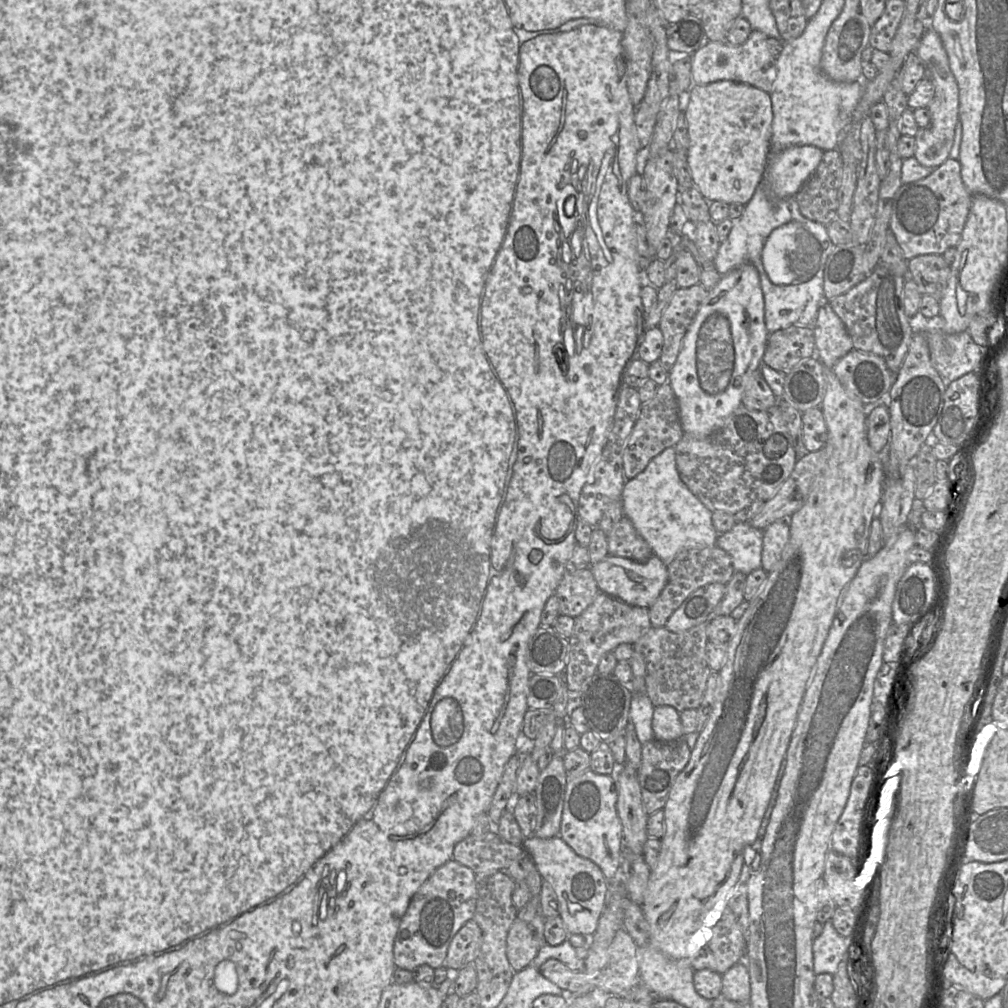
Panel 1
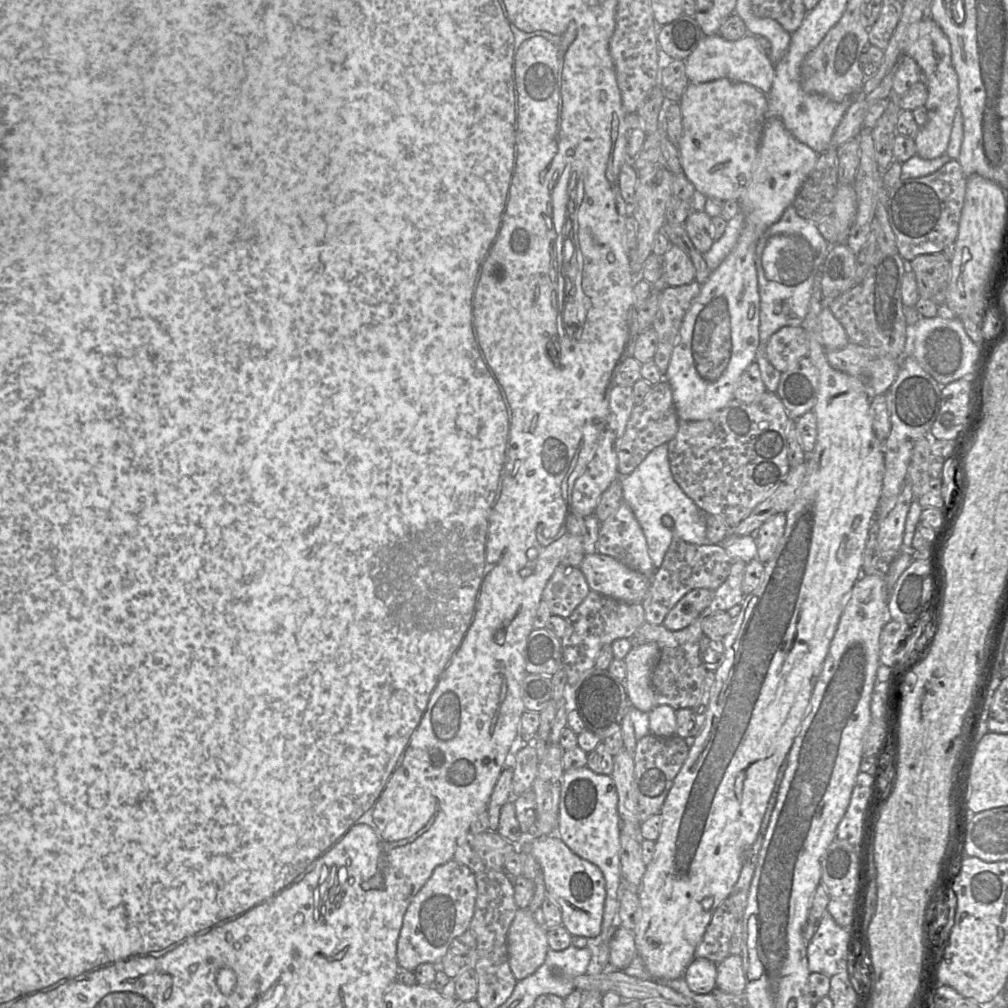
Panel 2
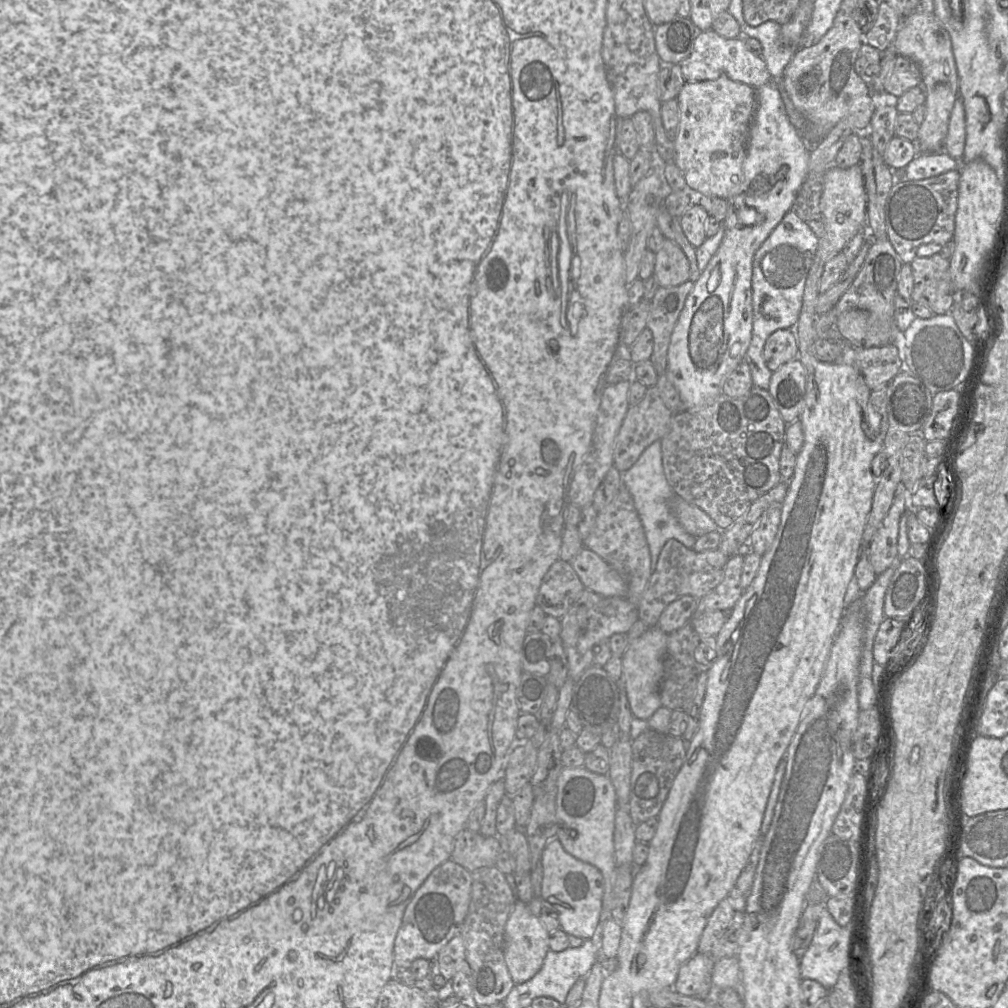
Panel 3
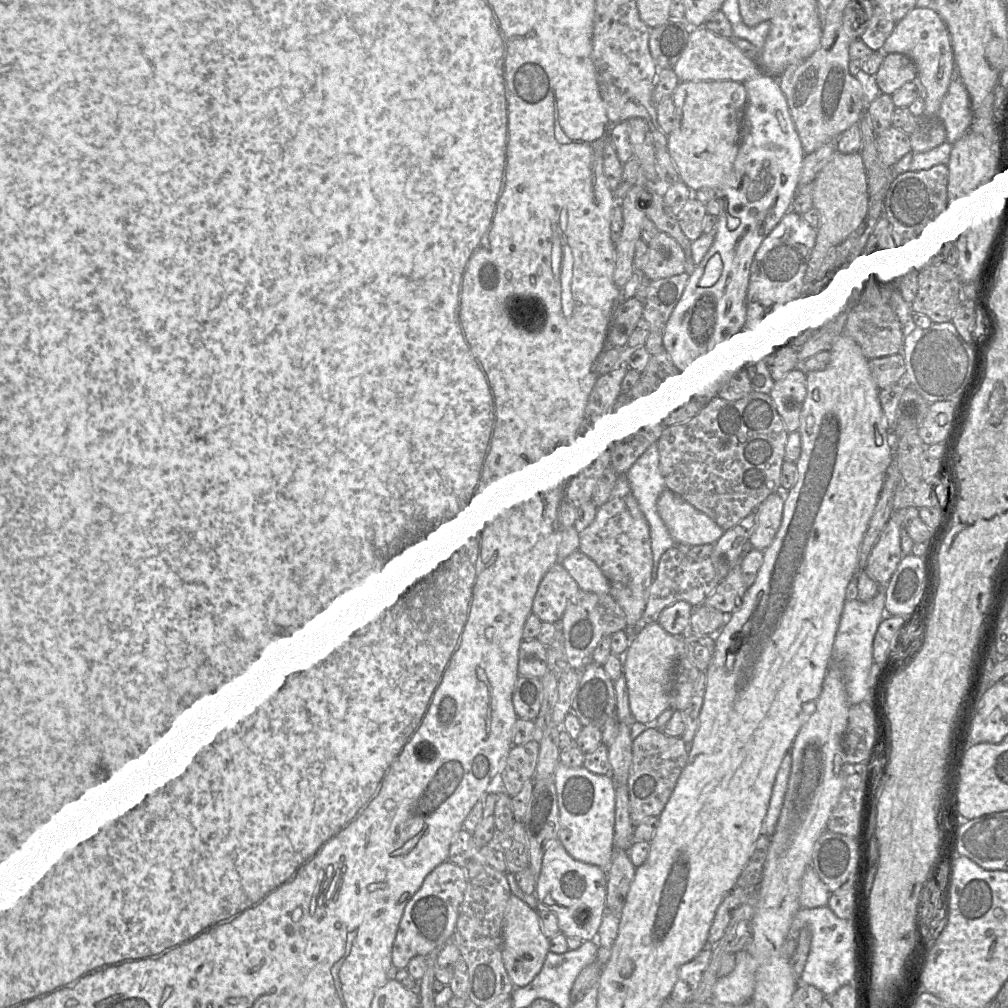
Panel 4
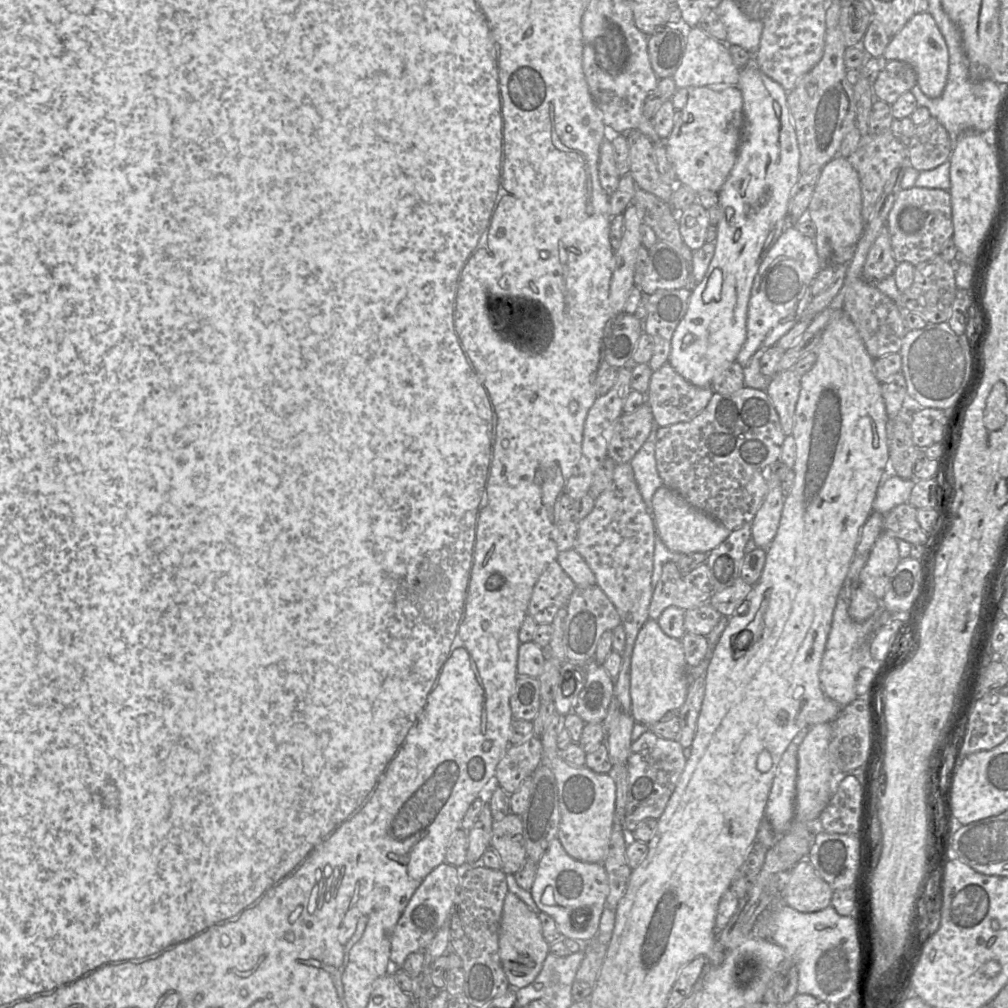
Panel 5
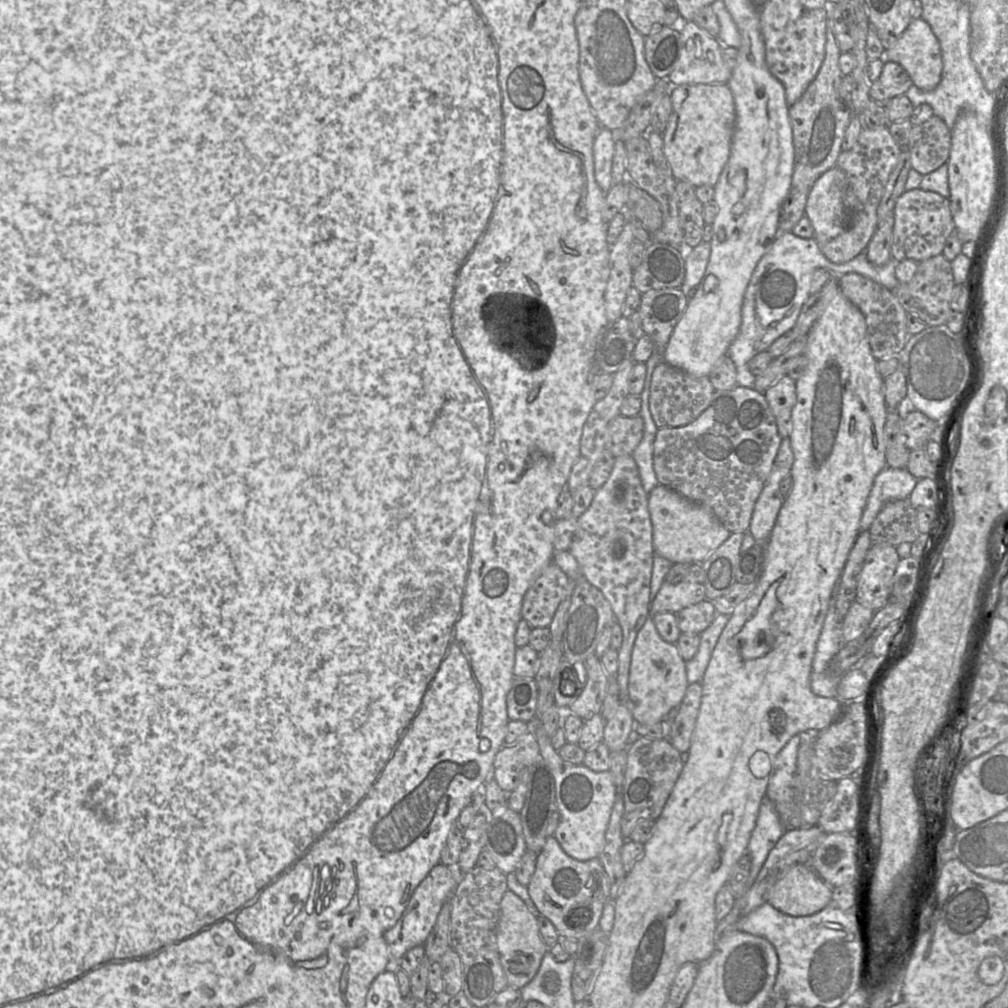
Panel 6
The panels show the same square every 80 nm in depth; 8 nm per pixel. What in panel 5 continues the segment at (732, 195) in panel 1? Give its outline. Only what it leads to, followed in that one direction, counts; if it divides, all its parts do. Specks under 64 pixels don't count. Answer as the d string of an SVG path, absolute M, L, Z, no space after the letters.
M688 86L677 88L671 101L674 127L664 142L678 184L688 186L696 193L705 190L718 193L735 164L741 141L744 116L740 89Z

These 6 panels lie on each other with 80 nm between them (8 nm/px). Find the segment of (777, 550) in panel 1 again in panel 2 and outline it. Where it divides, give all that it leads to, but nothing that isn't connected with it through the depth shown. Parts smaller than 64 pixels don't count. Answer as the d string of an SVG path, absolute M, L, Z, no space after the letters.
M778 513L771 516L752 534L757 547L757 558L763 564L775 553L784 534L785 525L785 513Z

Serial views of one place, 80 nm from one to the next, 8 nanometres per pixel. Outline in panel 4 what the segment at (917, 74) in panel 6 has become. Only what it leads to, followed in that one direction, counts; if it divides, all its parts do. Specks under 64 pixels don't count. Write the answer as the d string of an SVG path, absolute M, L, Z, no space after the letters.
M915 7L902 20L896 23L893 33L886 40L882 52L898 53L910 58L918 73L918 80L926 90L925 117L937 119L951 80L955 76L955 58L950 33L934 8Z

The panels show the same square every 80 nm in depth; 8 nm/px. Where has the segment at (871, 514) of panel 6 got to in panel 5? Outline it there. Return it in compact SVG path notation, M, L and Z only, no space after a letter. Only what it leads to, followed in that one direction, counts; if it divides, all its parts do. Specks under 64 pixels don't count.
M897 475L891 476L885 482L880 483L872 510L886 514L896 506L908 502L914 486L915 482L912 479L903 479Z

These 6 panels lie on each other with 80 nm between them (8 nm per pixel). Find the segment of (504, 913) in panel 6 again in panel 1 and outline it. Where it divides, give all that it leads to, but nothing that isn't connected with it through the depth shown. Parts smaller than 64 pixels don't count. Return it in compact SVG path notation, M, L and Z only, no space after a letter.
M517 918L510 929L507 945L510 965L519 972L534 962L545 943L532 925Z

